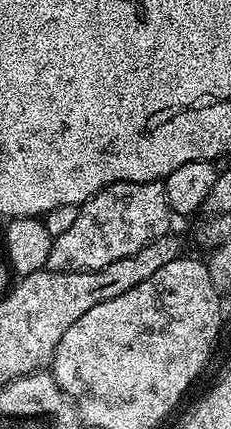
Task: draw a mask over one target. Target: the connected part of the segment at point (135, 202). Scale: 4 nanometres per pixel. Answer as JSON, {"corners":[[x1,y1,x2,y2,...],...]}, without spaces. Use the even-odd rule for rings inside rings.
{"corners":[[116,182,103,188,77,207,75,224,53,239,51,256,47,256,48,269,55,272,95,272,115,264,115,260,138,254,156,238,170,233,171,211,165,195,165,183]]}

